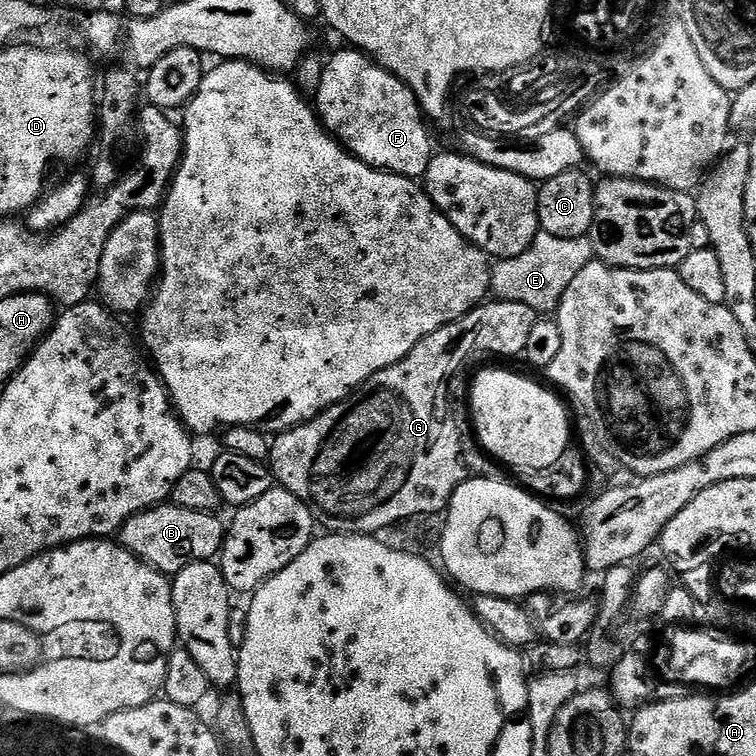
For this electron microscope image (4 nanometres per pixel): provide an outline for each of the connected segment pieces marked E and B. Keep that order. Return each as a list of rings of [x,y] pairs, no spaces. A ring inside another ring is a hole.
[[[540,231],[522,254],[492,264],[490,292],[497,300],[522,302],[522,306],[530,306],[537,314],[552,314],[560,304],[562,294],[566,294],[566,286],[570,286],[574,277],[593,260],[591,239],[582,236],[554,238],[554,234]]]
[[[165,502],[131,516],[119,530],[118,543],[157,572],[175,574],[190,563],[215,561],[219,557],[220,548],[224,545],[226,524],[218,517],[211,512],[186,510],[177,504]]]

